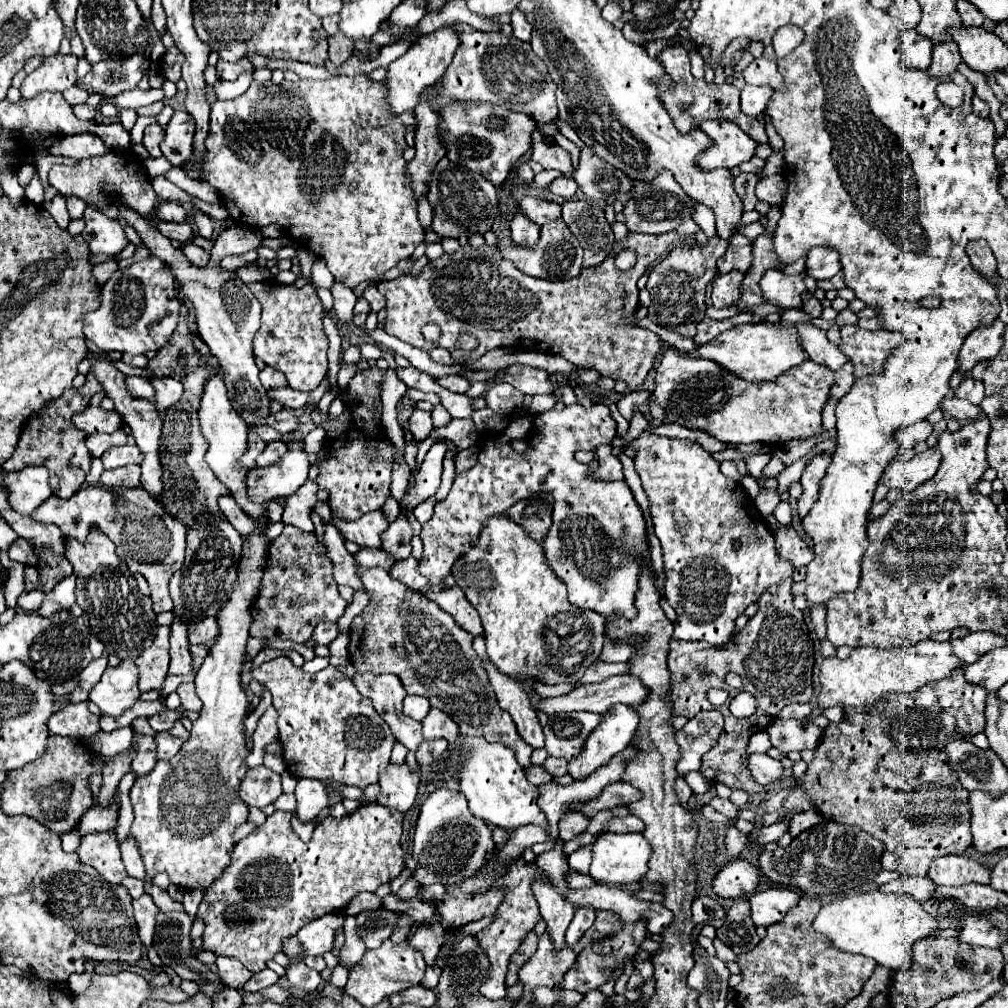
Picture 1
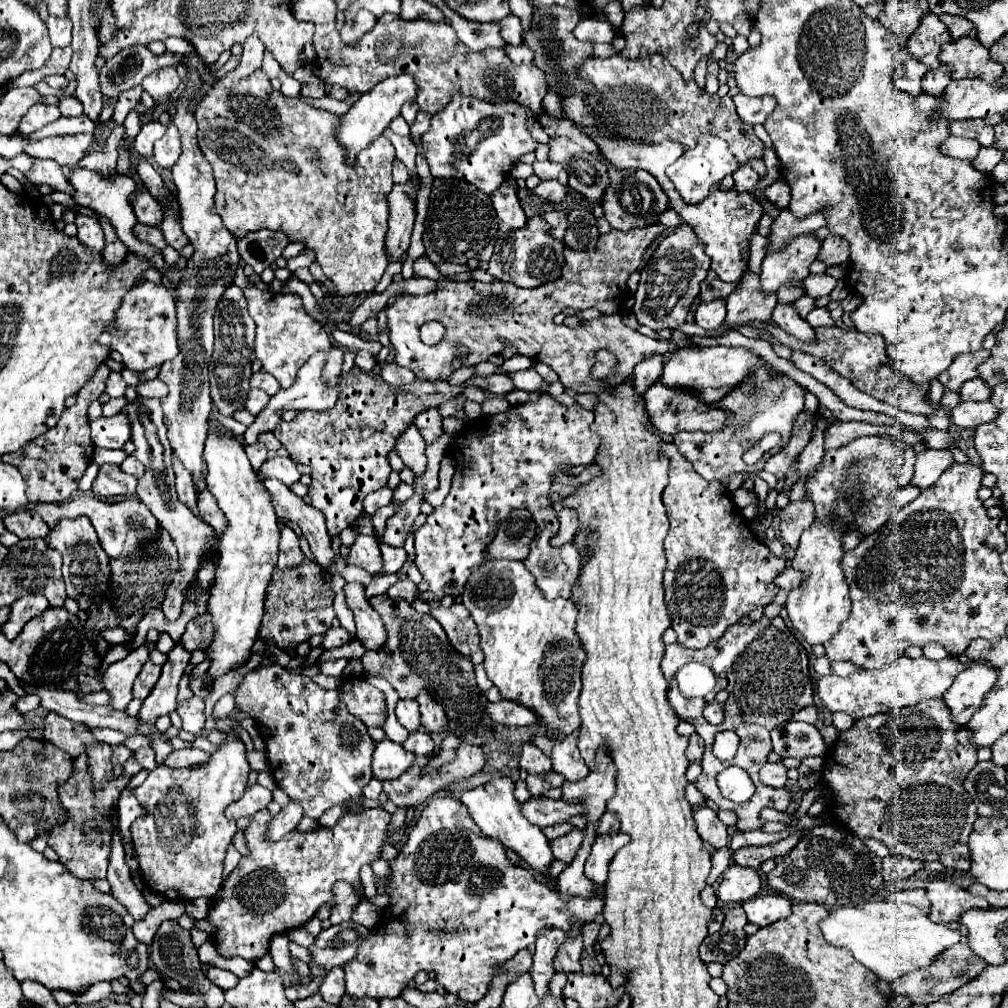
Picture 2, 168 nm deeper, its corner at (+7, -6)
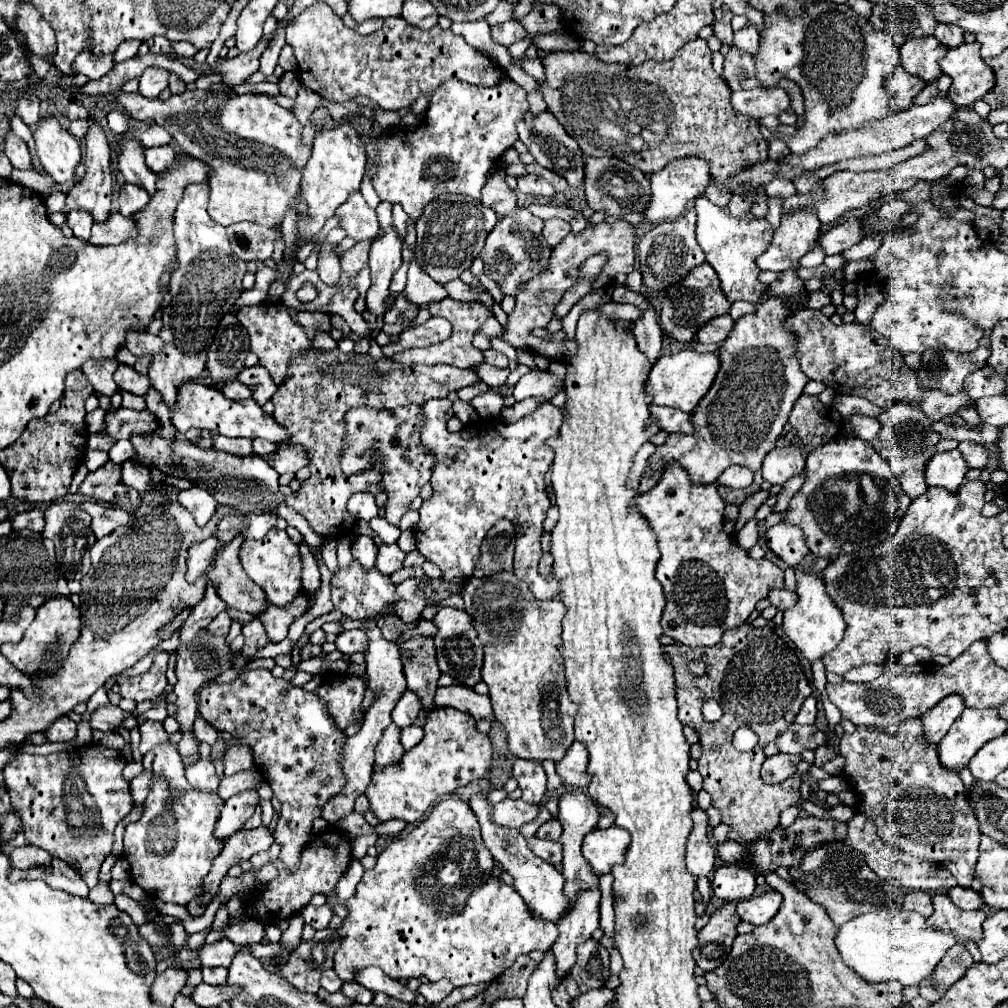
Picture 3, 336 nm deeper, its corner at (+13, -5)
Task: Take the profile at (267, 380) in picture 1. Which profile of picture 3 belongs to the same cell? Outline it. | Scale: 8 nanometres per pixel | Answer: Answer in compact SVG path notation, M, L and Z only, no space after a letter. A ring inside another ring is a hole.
M262 366L244 368L244 370L240 372L238 380L240 380L242 384L246 384L248 388L252 388L252 392L254 392L252 398L254 398L260 406L264 406L264 404L272 398L272 394L276 392L276 388L278 388L278 386L274 384L272 376L268 376L266 368L262 368Z

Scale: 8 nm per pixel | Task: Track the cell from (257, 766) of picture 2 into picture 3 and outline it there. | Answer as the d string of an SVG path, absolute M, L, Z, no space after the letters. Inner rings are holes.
M196 716L194 726L192 726L192 734L196 736L196 740L208 742L210 746L214 746L214 742L218 740L220 732L216 728L212 728L212 724L208 724L206 720L202 720L202 716Z

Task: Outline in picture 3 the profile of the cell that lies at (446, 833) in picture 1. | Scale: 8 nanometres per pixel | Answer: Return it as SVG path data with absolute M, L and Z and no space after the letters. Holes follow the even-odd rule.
M446 798L446 800L440 800L432 812L416 824L416 828L392 842L384 852L378 854L378 862L372 870L366 870L360 884L356 886L356 894L346 902L346 908L350 910L350 914L344 918L342 926L340 926L340 936L344 938L338 952L334 954L334 970L336 974L344 980L344 982L356 982L356 972L360 972L360 968L368 968L368 966L378 966L382 968L390 978L394 980L408 980L408 978L428 978L430 982L436 982L436 980L450 980L456 988L462 988L462 986L472 986L472 984L482 984L482 982L492 982L496 976L500 976L508 966L514 964L514 960L520 956L520 954L528 954L530 950L542 950L546 952L554 942L556 942L556 924L550 922L550 920L536 920L532 916L532 912L528 912L528 908L524 908L524 900L520 900L520 894L514 892L516 888L508 886L506 882L502 882L500 878L496 878L492 874L492 868L494 868L494 858L492 854L488 852L488 848L484 846L482 838L480 838L480 828L478 828L478 820L476 816L472 814L468 802L460 800L460 798Z

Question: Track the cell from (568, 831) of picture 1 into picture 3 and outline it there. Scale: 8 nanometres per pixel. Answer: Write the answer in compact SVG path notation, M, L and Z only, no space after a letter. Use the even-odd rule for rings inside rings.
M548 820L546 824L542 824L536 832L538 838L546 838L546 840L558 840L562 834L562 826L558 820Z

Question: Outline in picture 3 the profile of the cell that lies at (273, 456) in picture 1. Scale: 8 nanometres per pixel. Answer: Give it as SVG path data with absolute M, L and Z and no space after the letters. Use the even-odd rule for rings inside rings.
M214 434L214 448L224 450L234 456L250 456L252 454L252 440L248 438L226 438L220 434Z

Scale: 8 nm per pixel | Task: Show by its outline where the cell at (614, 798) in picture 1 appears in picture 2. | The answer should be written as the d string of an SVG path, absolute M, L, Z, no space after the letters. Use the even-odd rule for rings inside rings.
M532 797L526 803L522 803L522 815L536 827L548 827L566 821L568 817L580 815L582 807L580 803L566 803L566 801L554 801L548 797Z

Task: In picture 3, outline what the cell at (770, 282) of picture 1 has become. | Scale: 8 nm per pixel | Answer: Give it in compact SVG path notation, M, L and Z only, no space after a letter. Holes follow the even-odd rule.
M798 210L794 214L784 214L780 226L768 250L756 260L760 270L784 272L798 264L798 260L816 246L820 232L820 220L816 212Z

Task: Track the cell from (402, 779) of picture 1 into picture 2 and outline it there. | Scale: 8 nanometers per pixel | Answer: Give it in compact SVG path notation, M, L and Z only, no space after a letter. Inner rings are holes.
M382 739L372 755L372 773L376 779L388 781L408 771L412 763L414 763L414 753L406 751L400 743Z

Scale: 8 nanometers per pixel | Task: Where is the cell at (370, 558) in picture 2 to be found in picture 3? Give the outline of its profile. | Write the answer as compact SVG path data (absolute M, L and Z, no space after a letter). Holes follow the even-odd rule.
M352 560L352 564L340 572L334 572L330 578L332 588L332 604L342 614L346 614L352 620L362 620L366 616L380 616L386 608L386 604L394 604L398 600L396 586L390 582L390 576L384 576L378 568L370 568L364 572L360 568L358 560Z

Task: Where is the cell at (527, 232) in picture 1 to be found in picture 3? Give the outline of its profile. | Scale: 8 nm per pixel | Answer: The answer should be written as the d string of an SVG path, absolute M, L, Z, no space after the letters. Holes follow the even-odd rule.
M502 166L492 170L486 186L482 188L482 204L492 208L498 218L504 218L508 212L516 210L516 196L506 184L506 172Z

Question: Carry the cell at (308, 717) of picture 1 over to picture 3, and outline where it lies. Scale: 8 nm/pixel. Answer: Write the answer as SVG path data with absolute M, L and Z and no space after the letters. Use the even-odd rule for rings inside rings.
M266 668L246 670L246 672L242 672L236 680L232 680L232 682L228 682L228 684L216 684L216 682L212 682L212 684L204 686L204 688L202 688L202 692L200 692L200 708L198 708L198 712L200 712L200 716L202 716L206 722L214 724L214 728L218 728L220 732L228 732L228 734L232 734L232 740L228 742L228 746L232 746L232 744L248 744L248 746L252 748L252 754L254 754L254 764L256 764L258 772L266 778L266 782L270 784L270 788L272 788L272 792L274 792L274 796L276 796L276 798L280 800L280 804L282 804L282 810L280 810L280 820L278 820L278 826L276 826L276 832L274 832L276 842L280 842L280 844L282 844L280 858L282 858L282 862L286 864L286 868L288 868L288 870L296 870L296 868L298 868L298 856L300 856L300 850L302 850L302 846L304 846L304 844L310 840L310 836L312 836L312 822L314 822L316 818L320 818L320 816L322 816L324 804L326 804L332 796L338 796L338 794L342 792L344 784L346 784L346 780L344 780L344 770L340 770L340 762L338 762L338 758L340 758L340 754L342 754L342 750L344 750L344 742L346 742L346 738L348 738L348 736L346 736L340 728L336 728L336 724L334 724L332 716L328 716L328 710L326 710L324 700L318 700L318 696L316 696L314 692L306 692L304 688L294 686L290 680L284 680L284 678L274 678L274 676L272 676L272 672L270 672L270 670L266 670Z

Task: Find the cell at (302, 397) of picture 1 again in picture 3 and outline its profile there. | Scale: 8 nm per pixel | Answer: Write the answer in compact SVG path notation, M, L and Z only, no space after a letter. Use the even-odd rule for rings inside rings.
M230 380L228 384L222 386L222 392L224 392L224 396L228 396L230 400L236 400L236 402L248 400L252 396L252 390L248 386L240 384L240 380Z

